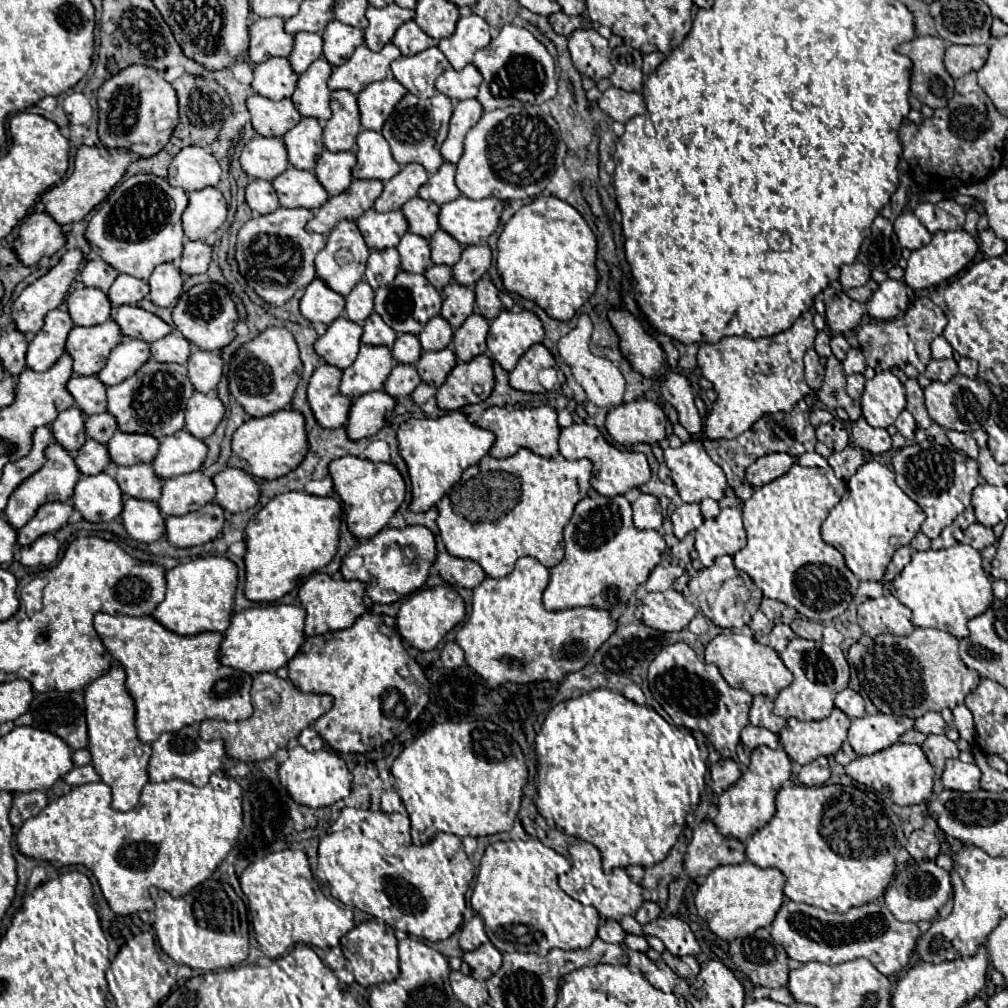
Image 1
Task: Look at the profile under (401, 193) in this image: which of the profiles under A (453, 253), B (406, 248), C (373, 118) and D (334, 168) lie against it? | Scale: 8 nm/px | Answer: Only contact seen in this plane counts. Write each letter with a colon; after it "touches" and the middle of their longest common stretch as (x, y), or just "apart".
A: apart
B: apart
C: apart
D: apart

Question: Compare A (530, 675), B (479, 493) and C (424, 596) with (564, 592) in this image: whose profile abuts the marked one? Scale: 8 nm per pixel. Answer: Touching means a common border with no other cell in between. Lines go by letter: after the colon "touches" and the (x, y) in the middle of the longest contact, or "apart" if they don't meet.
A: touches (570, 608)
B: touches (563, 529)
C: apart

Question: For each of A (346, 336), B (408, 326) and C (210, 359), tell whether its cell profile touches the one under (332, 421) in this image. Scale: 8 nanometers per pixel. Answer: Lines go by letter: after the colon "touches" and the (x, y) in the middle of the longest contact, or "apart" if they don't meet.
A: touches (332, 365)
B: apart
C: apart

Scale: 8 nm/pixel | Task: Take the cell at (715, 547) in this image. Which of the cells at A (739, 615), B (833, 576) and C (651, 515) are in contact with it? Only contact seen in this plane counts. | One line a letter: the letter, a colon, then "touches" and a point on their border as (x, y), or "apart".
A: touches (716, 558)
B: touches (744, 529)
C: apart

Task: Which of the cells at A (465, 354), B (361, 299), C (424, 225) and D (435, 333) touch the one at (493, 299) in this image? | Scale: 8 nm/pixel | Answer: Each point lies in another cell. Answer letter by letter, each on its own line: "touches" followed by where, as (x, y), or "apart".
A: touches (481, 315)
B: apart
C: apart
D: apart

